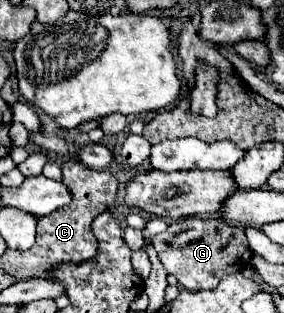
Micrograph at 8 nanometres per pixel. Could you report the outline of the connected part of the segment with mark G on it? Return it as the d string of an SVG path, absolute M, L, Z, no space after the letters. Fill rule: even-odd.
M193 216L174 221L151 242L167 274L173 274L183 290L213 290L225 274L245 270L253 256L245 244L245 230L225 226L217 218Z

